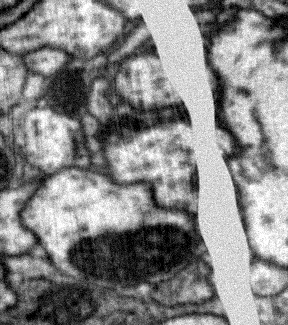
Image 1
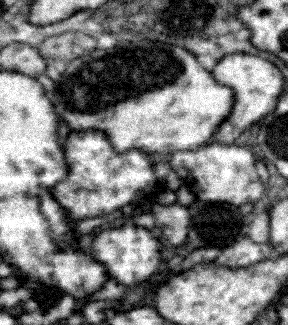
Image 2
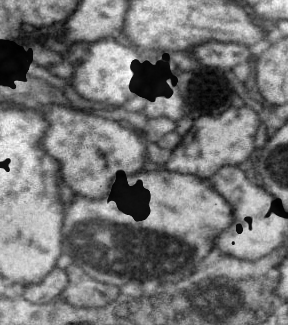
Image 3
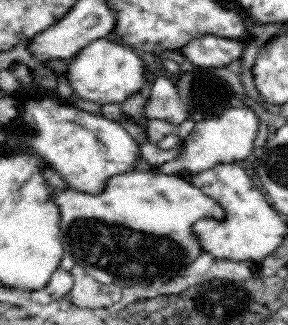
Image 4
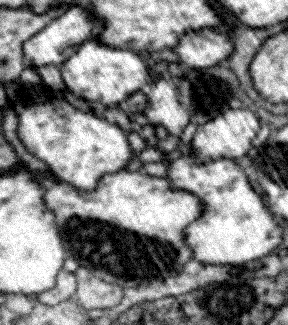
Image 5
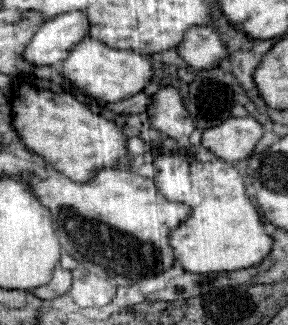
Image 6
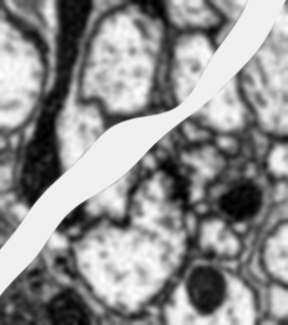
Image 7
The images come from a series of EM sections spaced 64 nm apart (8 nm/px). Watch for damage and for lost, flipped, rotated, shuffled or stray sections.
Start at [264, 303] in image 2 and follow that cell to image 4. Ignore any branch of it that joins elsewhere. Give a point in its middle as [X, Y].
[154, 16]

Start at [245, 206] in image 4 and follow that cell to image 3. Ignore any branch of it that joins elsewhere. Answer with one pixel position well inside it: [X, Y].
[261, 226]

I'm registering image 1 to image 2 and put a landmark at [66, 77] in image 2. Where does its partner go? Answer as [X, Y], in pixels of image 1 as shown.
[185, 263]

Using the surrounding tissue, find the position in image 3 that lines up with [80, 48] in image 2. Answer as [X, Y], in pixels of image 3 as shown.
[100, 285]

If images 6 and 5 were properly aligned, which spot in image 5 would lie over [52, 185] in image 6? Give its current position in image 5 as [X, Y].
[54, 191]

